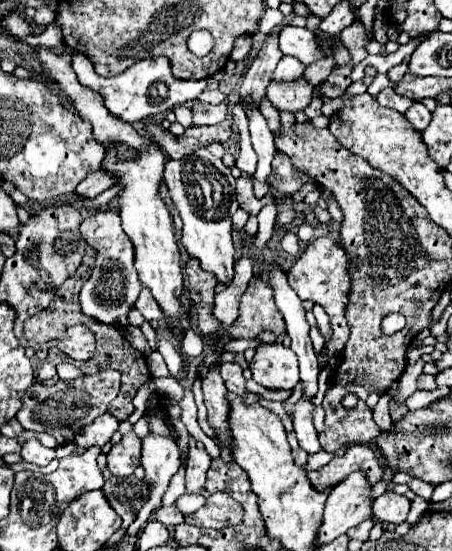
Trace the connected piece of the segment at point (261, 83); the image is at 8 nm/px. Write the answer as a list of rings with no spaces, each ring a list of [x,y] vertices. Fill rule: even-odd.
[[[274,30],[272,34],[268,34],[264,38],[262,50],[258,52],[258,56],[252,60],[248,72],[244,74],[242,80],[242,88],[240,88],[240,98],[250,100],[254,108],[258,108],[266,96],[266,88],[270,84],[272,72],[276,68],[276,64],[280,62],[282,52],[278,48],[278,30]]]

